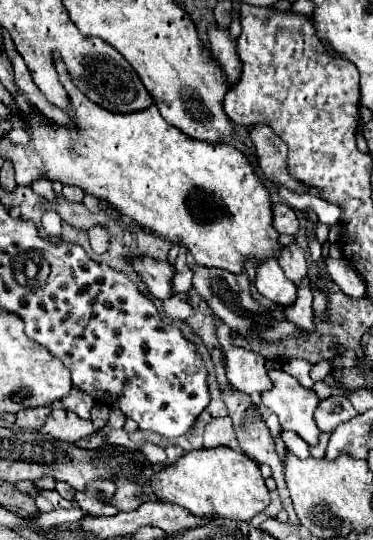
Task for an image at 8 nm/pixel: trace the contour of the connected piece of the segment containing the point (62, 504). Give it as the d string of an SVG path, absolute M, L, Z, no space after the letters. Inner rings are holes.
M42 490L40 496L44 496L46 500L50 500L54 508L70 508L70 506L72 506L72 504L70 504L68 500L64 500L56 490L50 490L50 492L48 492L48 490Z

